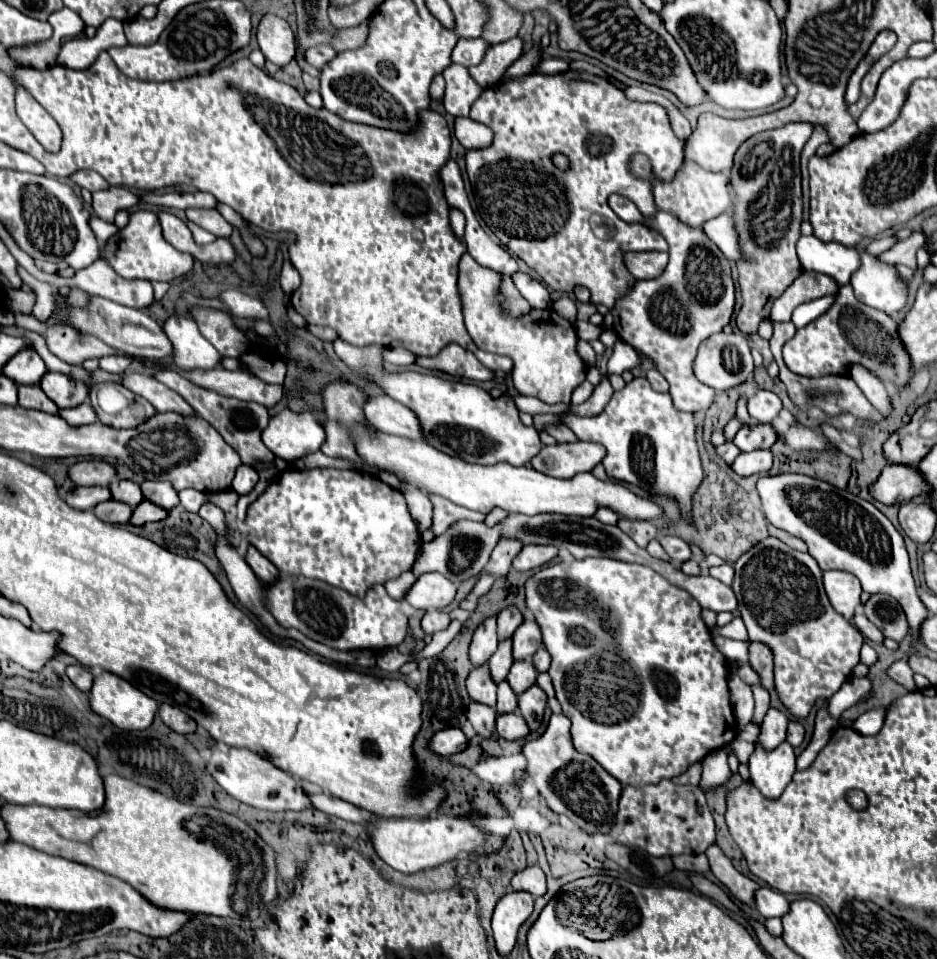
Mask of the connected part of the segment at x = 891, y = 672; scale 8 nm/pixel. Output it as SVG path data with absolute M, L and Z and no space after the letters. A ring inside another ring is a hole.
M910 651L910 653L908 653L904 659L900 659L900 661L892 663L892 665L886 669L886 675L888 675L890 679L894 679L896 683L904 685L909 692L917 689L913 680L914 673L910 667L908 667L908 663L906 663L906 659L908 659L912 653L914 653L914 651Z

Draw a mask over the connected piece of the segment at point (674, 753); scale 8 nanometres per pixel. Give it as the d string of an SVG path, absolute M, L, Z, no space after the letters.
M582 559L582 561L572 561L570 565L550 565L538 573L534 573L528 583L526 583L526 605L534 613L534 619L538 621L542 629L542 639L552 655L552 665L550 665L550 677L552 685L556 689L556 699L562 705L562 713L572 721L572 741L576 751L592 755L612 777L622 781L622 785L636 785L644 787L648 783L660 783L662 779L672 779L676 775L682 775L692 763L702 761L708 753L726 747L734 737L736 737L736 719L732 715L730 707L730 693L728 693L728 661L726 657L716 649L712 643L712 635L708 627L704 625L700 617L700 603L696 599L668 583L660 573L656 573L650 567L638 565L638 563L624 563L616 559Z

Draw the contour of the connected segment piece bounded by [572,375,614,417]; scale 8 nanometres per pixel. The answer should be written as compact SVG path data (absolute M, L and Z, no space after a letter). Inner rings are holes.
M602 375L600 383L594 387L594 391L592 391L590 399L588 399L586 403L582 403L582 405L572 405L572 411L574 411L574 413L578 413L578 415L586 415L586 417L598 415L598 413L606 407L606 403L610 401L612 393L614 393L614 389L612 389L612 385L610 385L608 377L606 377L606 375Z

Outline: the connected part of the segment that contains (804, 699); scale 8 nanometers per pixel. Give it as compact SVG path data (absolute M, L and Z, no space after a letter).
M766 537L762 543L754 545L734 563L736 575L732 583L732 591L738 599L740 617L748 629L752 641L764 643L770 647L774 655L774 683L782 705L790 711L790 715L804 719L818 699L830 699L842 683L852 675L854 665L860 661L860 647L864 643L862 633L846 621L834 607L828 603L822 571L816 559L808 553L800 553L784 545L780 539Z

